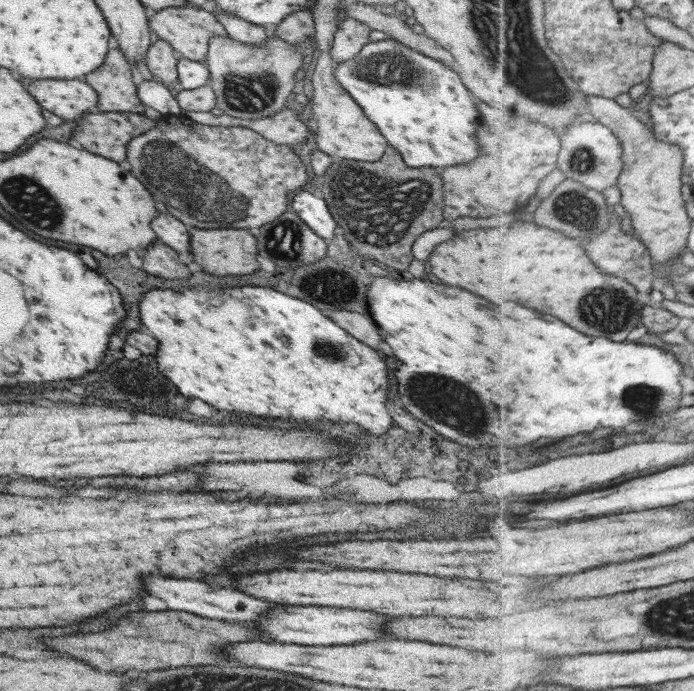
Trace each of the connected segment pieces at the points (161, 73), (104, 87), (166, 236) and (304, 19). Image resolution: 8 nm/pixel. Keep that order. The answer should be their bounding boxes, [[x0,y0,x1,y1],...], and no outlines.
[[145,39,179,86],[84,46,145,114],[150,211,191,257],[272,10,316,48]]

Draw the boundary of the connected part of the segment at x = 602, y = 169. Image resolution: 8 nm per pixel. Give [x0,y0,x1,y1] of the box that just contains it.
[559,122,625,192]

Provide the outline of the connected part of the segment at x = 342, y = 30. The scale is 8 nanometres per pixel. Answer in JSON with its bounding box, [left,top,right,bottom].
[331,18,372,62]

